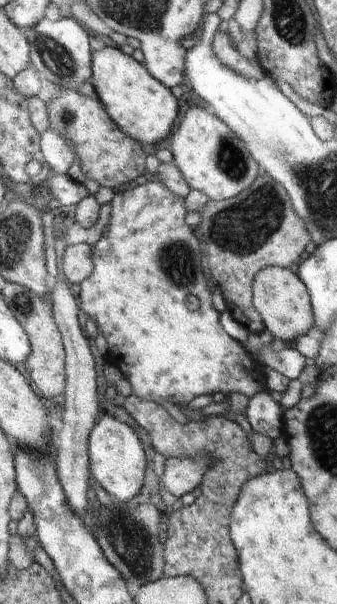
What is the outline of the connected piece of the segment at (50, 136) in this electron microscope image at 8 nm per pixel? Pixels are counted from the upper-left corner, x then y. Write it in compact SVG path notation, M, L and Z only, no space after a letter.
M49 128L40 134L42 155L47 161L49 169L60 175L68 175L67 171L75 160L68 143L61 133L53 128Z

